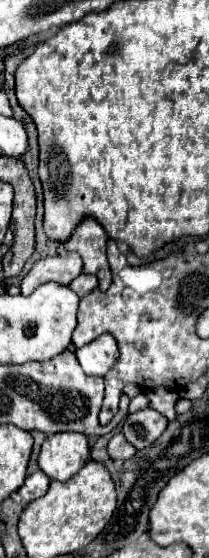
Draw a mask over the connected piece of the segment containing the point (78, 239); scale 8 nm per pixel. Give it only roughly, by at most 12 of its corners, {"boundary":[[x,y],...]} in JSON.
{"boundary":[[84,220],[64,248],[80,254],[84,272],[100,290],[112,284],[108,236],[96,220]]}

